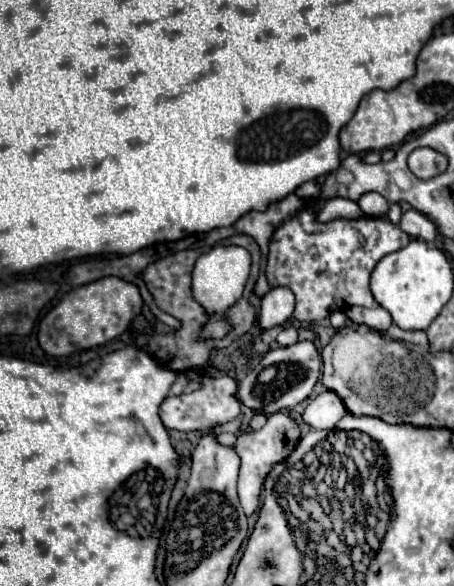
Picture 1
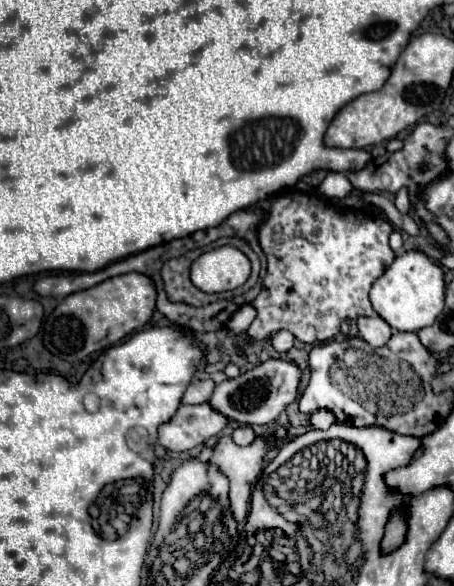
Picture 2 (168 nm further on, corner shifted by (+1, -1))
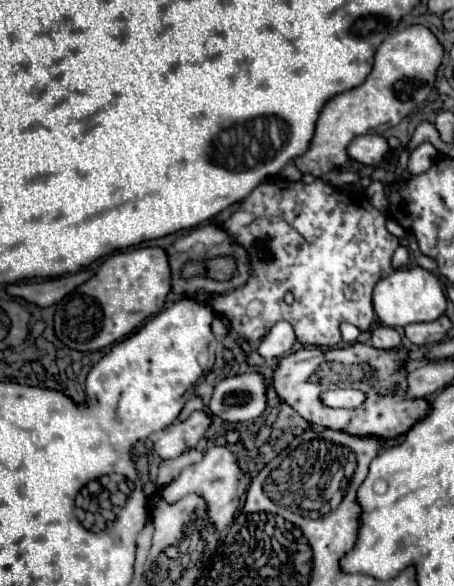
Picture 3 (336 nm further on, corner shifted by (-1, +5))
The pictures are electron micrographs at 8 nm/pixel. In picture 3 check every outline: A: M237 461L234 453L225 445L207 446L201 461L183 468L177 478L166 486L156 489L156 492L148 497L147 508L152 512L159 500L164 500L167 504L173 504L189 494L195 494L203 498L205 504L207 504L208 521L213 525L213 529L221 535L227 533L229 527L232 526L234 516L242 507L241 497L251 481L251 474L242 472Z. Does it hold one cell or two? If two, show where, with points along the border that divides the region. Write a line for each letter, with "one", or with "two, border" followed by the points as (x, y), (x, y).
A: one

